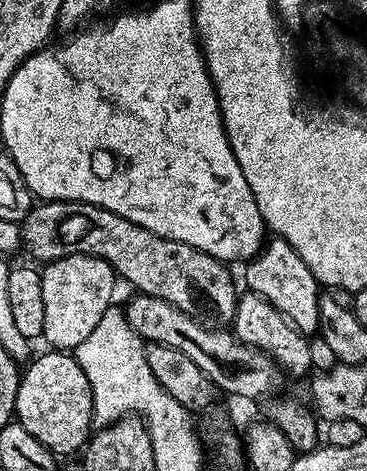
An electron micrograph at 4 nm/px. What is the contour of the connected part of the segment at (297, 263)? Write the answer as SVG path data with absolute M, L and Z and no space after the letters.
M271 238L264 243L260 253L253 260L246 261L243 280L246 291L265 298L269 306L276 308L302 336L311 338L319 331L319 279L301 262L301 254L293 250L284 240Z

